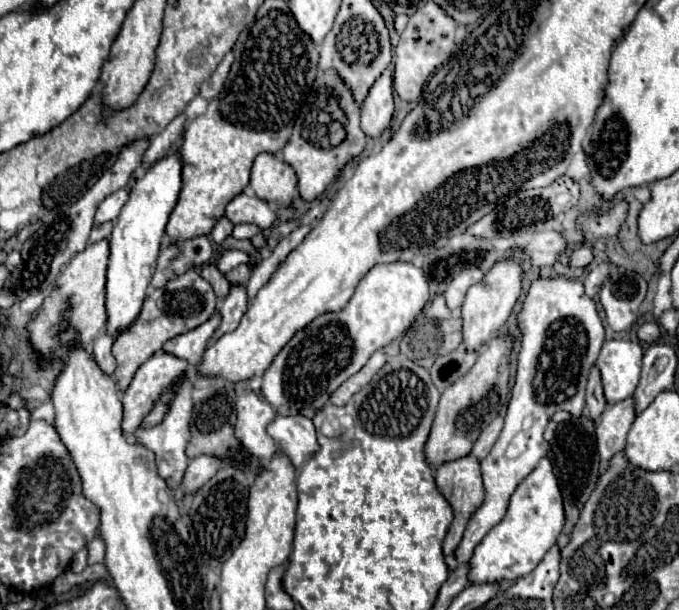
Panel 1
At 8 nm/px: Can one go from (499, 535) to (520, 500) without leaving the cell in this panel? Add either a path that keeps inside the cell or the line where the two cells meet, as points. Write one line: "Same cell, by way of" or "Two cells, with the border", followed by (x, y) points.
Same cell, by way of (518, 521)

